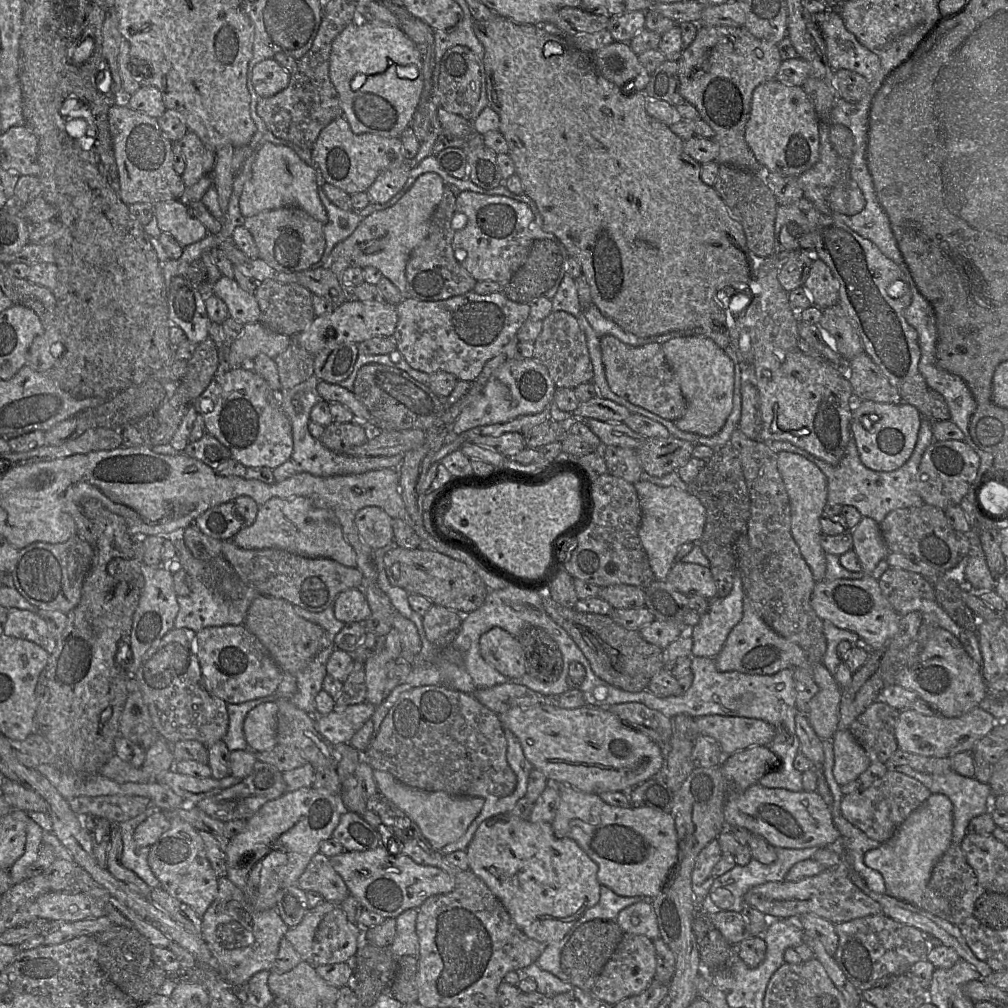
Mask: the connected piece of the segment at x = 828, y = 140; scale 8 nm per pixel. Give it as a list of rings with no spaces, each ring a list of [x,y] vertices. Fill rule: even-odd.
[[[867,92],[859,102],[849,102],[840,97],[836,98],[828,117],[820,121],[819,158],[811,168],[798,175],[798,185],[803,190],[804,197],[810,200],[821,213],[844,223],[860,236],[869,239],[886,257],[896,263],[899,268],[902,268],[906,275],[910,272],[898,248],[889,217],[878,201],[867,164],[869,112],[874,96]]]

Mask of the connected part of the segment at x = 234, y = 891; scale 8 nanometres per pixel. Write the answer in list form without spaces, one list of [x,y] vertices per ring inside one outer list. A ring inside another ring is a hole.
[[[227,876],[218,877],[218,893],[201,918],[202,937],[215,957],[219,972],[236,989],[244,989],[257,972],[271,972],[279,945],[289,926],[274,908],[257,910]]]

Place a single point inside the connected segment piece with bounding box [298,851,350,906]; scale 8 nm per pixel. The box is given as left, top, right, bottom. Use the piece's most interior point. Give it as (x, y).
(320, 876)

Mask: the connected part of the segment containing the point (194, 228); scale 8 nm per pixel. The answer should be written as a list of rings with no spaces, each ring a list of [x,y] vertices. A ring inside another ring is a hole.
[[[181,200],[162,201],[155,204],[154,219],[161,232],[174,237],[183,247],[198,242],[209,234],[206,227],[191,215],[188,205]]]

